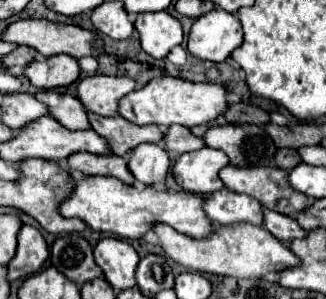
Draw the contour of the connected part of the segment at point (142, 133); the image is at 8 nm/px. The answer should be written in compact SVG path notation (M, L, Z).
M88 114L90 126L96 134L108 140L108 146L112 154L124 156L132 148L136 148L142 142L160 142L162 140L162 130L158 126L136 126L122 116L114 118L104 118L98 114Z

